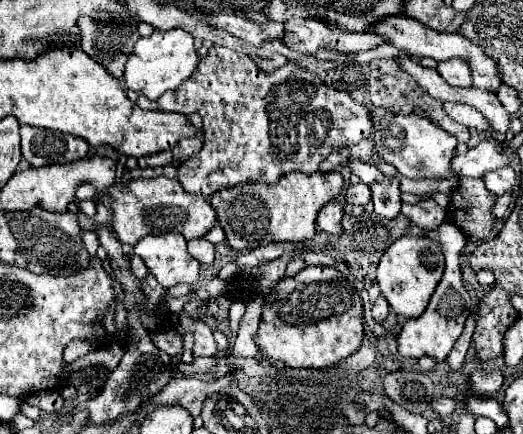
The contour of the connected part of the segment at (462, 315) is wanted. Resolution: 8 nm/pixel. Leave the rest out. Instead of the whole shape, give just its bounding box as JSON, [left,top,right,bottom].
[398,223,472,363]

